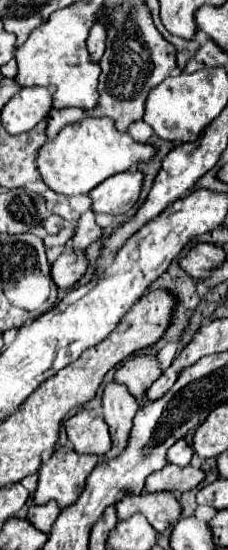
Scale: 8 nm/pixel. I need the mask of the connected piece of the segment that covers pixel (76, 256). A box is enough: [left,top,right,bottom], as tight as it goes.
[52,251,88,289]

